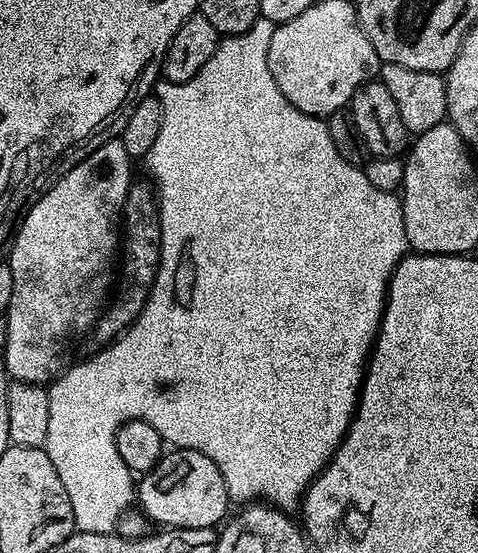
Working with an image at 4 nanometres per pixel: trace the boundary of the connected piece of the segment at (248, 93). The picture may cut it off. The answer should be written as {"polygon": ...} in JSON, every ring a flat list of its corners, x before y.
{"polygon":[[260,16,250,27,250,31,239,33,233,37,224,37,220,46,210,55,210,63,194,75,194,79,174,83,173,81,161,80,155,86,156,93,160,96,160,130,156,133,156,138,152,141,152,146,148,149,148,173,153,177,155,192,158,194,158,204,160,207,160,230,162,231,162,243,160,244,160,266,158,275,152,284,152,290,148,296,148,302,144,304,144,310,134,319,131,327,121,333,119,337,110,345,105,345,93,355,89,361,80,361,69,364,64,372,47,386,48,398,50,399,50,427,46,427,46,443,42,447,44,452,50,455,50,463,54,463,54,471,58,471,58,476,62,478,62,483,66,487,66,495,70,495,70,507,74,507,74,523,77,530,82,533,110,533,116,528,118,519,123,515,134,501,134,474,128,470,126,463,118,459,118,447,116,446,116,432,122,423,142,419,158,431,158,435,169,446,178,449,196,449,202,455,206,455,222,471,226,491,233,502,252,503,259,499,261,502,276,506,277,509,292,511,292,508,301,504,304,490,308,484,316,479,316,476,323,471,324,466,336,452,340,441,348,433,348,424,352,422,352,416,356,414,356,403,360,400,360,386,364,380,364,371,368,364,372,346,376,343,376,332,380,330,380,316,384,313,384,298,388,295,388,280,392,278,392,272,398,267,398,263,409,252,408,240,406,239,406,227,404,226,404,207,401,198,396,193,378,191,370,179,366,179,363,168,358,165,346,163,342,155,338,155,338,147,334,147,334,139,330,139,327,120,319,117,311,117,286,99,282,91,278,91,278,83,274,83,274,75,270,75,268,66,268,52,270,51,270,35,274,35,276,25]]}

